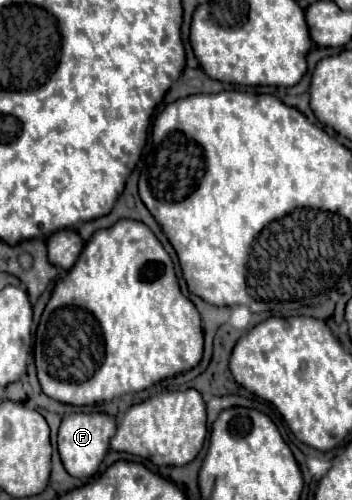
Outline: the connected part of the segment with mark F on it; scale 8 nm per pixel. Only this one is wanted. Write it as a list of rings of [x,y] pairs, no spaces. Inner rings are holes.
[[[91,412],[91,414],[69,414],[63,418],[57,444],[59,444],[59,454],[65,470],[75,476],[75,478],[87,478],[93,476],[99,470],[99,464],[103,462],[107,450],[109,450],[109,440],[115,436],[115,418],[103,412]]]

